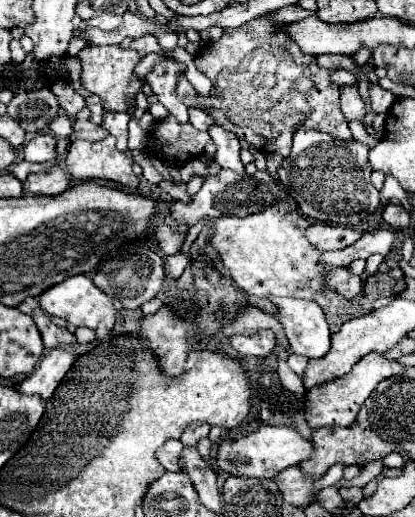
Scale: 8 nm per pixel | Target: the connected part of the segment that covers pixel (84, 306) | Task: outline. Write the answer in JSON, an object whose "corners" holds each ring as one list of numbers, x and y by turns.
{"corners":[[85,274,71,276,71,278,63,280,61,284,51,286,47,292,37,296,37,300,39,300,39,306,43,308,45,314,63,318,73,326,87,326,87,328,93,328,93,330,111,330,115,326,117,310,113,308,113,300,105,292,101,292,93,284,93,280]]}

